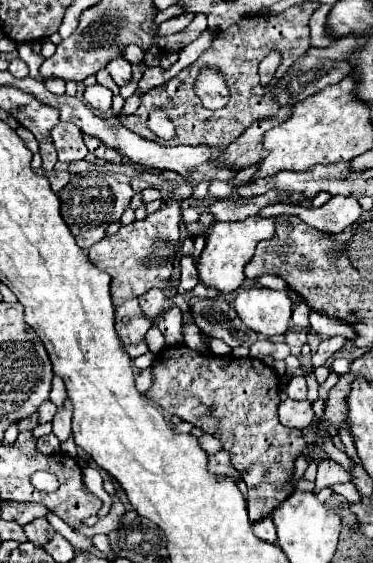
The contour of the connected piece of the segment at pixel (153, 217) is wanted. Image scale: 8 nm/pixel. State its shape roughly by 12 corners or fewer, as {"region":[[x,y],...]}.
{"region":[[191,180],[89,248],[113,306],[167,286]]}

